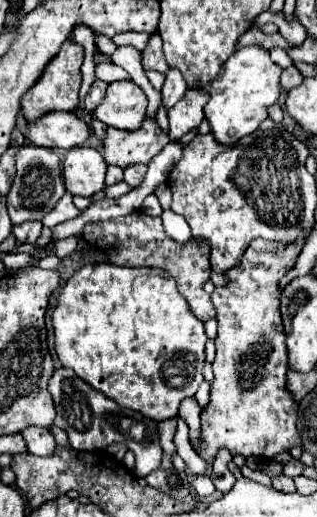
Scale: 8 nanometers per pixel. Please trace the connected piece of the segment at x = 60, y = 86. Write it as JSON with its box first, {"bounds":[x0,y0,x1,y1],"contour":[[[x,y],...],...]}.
{"bounds":[21,39,83,123],"contour":[[[69,39],[59,55],[45,67],[41,79],[25,93],[21,109],[29,123],[51,111],[75,111],[79,107],[79,87],[81,87],[81,63],[83,63],[83,47]]]}

